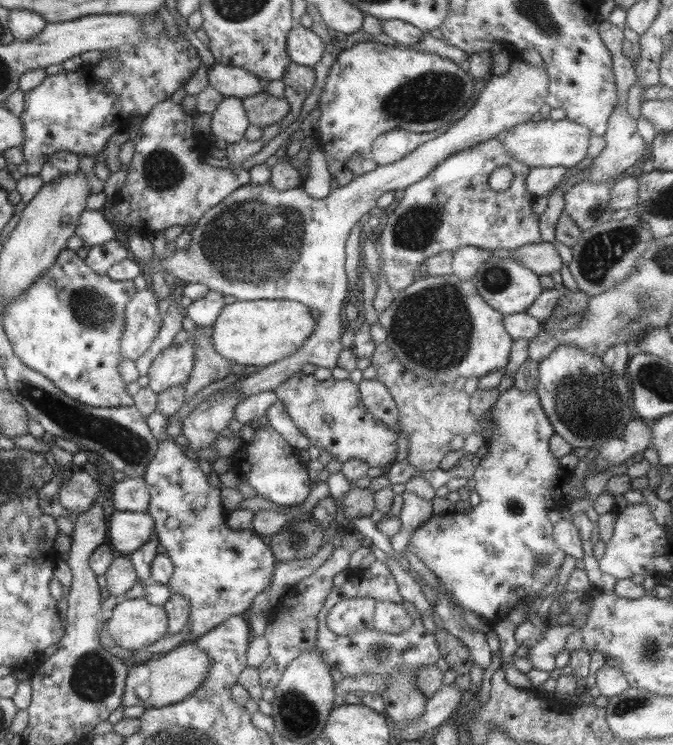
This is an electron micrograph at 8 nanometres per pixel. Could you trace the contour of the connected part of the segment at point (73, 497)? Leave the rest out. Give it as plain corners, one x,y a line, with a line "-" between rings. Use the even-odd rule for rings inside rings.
91,471
72,472
71,476
61,483
57,498
65,510
80,515
93,505
97,493
99,487

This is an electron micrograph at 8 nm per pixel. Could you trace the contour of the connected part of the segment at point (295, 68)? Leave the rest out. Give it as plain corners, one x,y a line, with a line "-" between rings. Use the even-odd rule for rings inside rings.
289,62
282,80
285,85
284,98
290,106
287,120
295,121
295,118
297,120
301,112
302,103
314,87
315,73
313,67

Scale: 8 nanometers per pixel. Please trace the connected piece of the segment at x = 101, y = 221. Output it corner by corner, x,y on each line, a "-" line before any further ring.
86,208
79,213
74,236
77,236
84,246
90,249
113,241
115,230
113,230
104,210
89,210

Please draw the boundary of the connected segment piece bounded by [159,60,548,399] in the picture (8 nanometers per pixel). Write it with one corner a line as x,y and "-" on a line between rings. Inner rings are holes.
523,60
512,61
505,74
492,75
483,89
479,98
471,106
467,113
451,124
446,132
421,144
416,150
407,154
404,158
391,162
385,166
377,166
371,172
364,174
356,173
351,182
330,190
325,198
311,198
305,192
303,186
295,186
289,190
275,190
269,182
265,184
247,183
231,191
219,204
206,210
201,219
193,224
193,231
190,232
191,241
187,249
176,249
173,252
166,252
161,259
161,269
165,274
171,274
173,278
182,280
184,283
199,283
205,285
208,290
215,290
223,295
233,296
235,300
292,300
297,301
310,309
317,309
318,315
315,318
315,328
303,342
299,350
278,362
261,367
260,370
249,374
249,376
236,377
233,388
242,398
247,398
261,391
271,391
278,387
281,382
289,376
301,372
306,363
329,370
337,367
337,356
341,352
341,320
339,312
343,298
350,296
347,290
347,277
343,264
345,262
345,241
349,231
358,221
362,222
371,208
375,208
377,198
384,192
403,190
410,184
425,178
435,169
437,164
446,160
451,154
473,147
480,142
491,138
497,138
505,130
511,129
517,124
530,121
533,114
539,111
545,104
548,85
545,62
541,66
529,66

